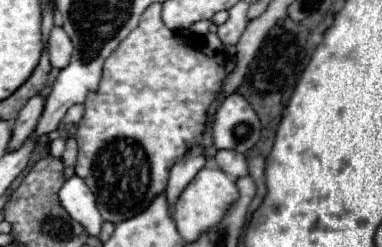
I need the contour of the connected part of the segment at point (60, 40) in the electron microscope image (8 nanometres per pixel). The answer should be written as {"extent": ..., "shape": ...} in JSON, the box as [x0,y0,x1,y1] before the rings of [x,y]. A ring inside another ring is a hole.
{"extent":[48,27,72,69],"shape":[[[54,27],[50,33],[50,41],[48,41],[48,51],[50,51],[50,63],[56,69],[64,69],[70,63],[70,55],[72,55],[72,41],[70,37],[64,33],[62,27]]]}

